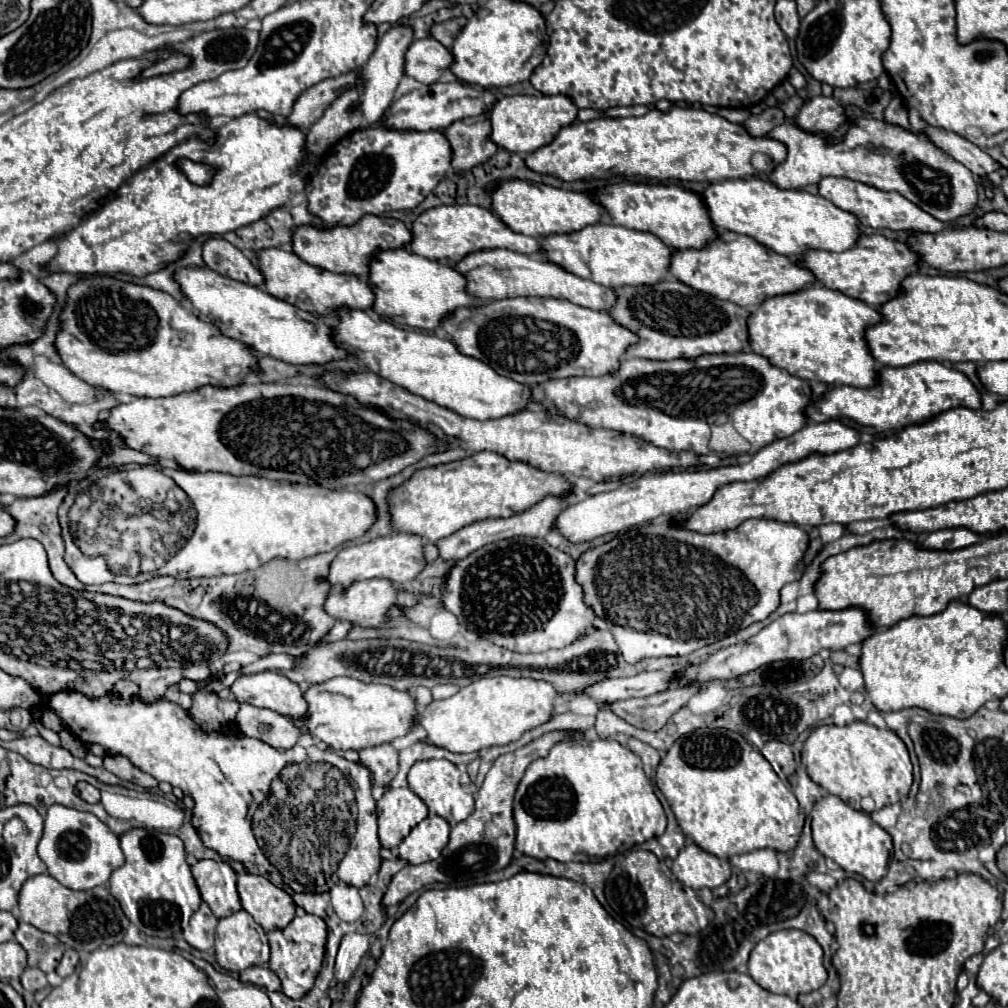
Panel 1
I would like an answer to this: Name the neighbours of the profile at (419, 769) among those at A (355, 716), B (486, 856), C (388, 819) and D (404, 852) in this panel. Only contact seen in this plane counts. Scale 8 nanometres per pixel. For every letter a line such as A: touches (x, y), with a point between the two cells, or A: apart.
A: apart
B: touches (470, 813)
C: touches (420, 798)
D: touches (441, 817)

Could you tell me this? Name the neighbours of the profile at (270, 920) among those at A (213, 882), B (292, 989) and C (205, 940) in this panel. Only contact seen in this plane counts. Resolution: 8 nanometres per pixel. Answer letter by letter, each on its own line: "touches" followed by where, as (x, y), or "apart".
A: touches (238, 892)
B: touches (282, 927)
C: apart

